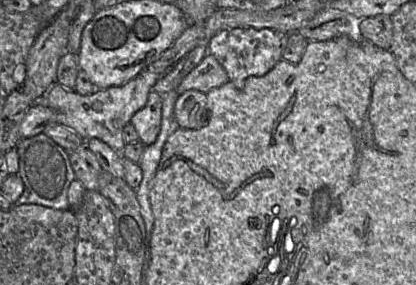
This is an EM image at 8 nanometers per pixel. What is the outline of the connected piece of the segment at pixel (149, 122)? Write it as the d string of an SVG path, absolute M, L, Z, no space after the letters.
M151 90L146 105L131 120L139 134L139 141L144 146L151 145L156 141L160 131L161 118L161 97L157 92Z

